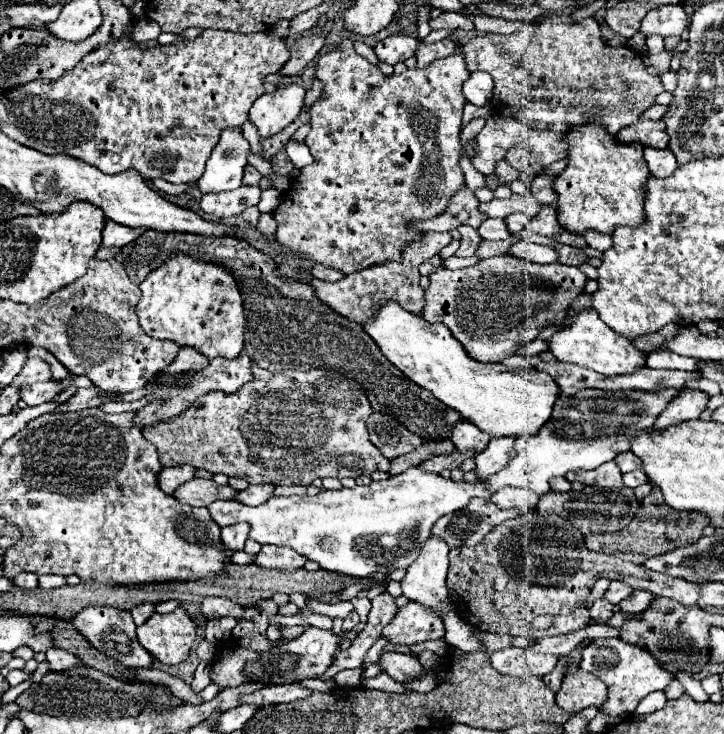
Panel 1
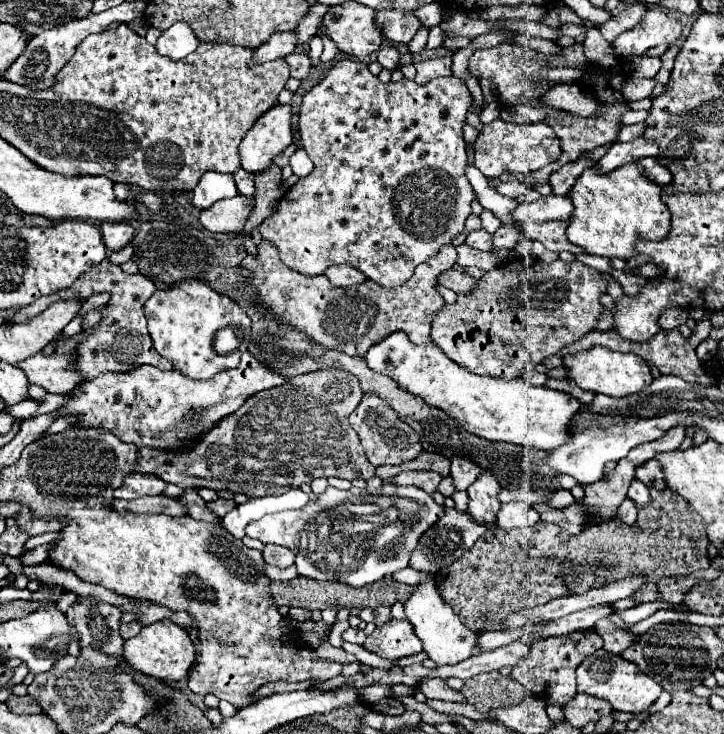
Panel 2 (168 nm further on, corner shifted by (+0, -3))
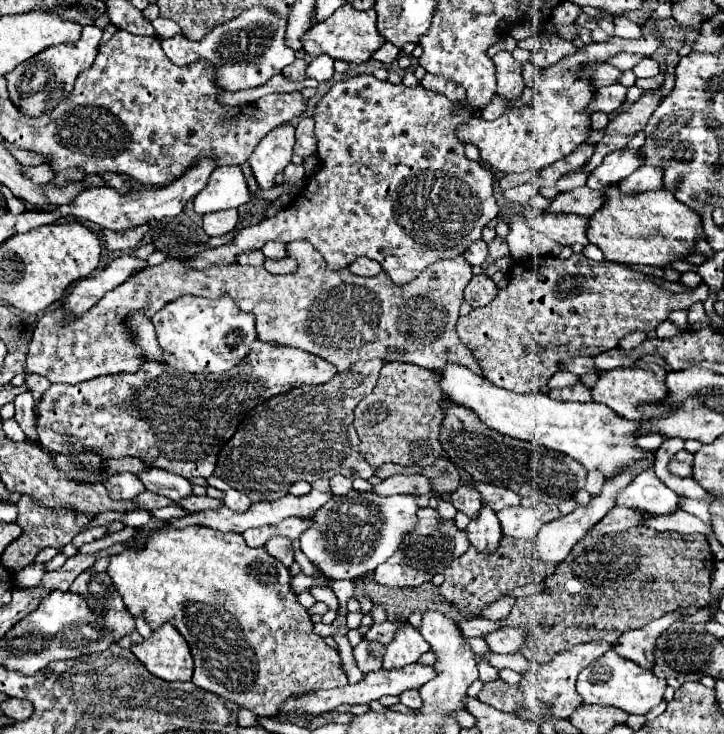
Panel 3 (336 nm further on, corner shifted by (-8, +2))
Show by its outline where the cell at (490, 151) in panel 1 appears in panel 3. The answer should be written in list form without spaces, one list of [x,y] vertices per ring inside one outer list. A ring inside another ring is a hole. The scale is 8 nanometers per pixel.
[[[644,30],[642,38],[638,40],[626,40],[626,38],[612,36],[606,42],[584,46],[576,54],[560,60],[558,64],[550,68],[542,68],[542,84],[536,96],[536,104],[512,108],[492,122],[480,116],[474,116],[466,124],[460,126],[458,130],[460,140],[476,144],[480,150],[480,158],[488,166],[504,174],[542,170],[562,160],[564,156],[568,156],[576,146],[580,146],[588,138],[590,114],[584,114],[584,108],[588,108],[590,100],[594,98],[594,86],[590,84],[588,74],[582,72],[580,68],[590,60],[606,62],[612,54],[618,54],[618,52],[652,56],[660,44],[662,40],[658,36]]]

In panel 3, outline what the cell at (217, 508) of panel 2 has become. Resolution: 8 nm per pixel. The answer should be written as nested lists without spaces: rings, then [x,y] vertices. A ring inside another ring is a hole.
[[[188,496],[180,502],[176,502],[178,506],[190,510],[190,512],[200,512],[200,510],[212,510],[212,508],[220,508],[224,506],[222,500],[216,500],[216,498],[210,498],[210,496]]]

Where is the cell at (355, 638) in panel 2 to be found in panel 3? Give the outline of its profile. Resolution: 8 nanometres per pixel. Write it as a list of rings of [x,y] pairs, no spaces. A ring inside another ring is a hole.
[[[384,622],[384,624],[372,624],[368,628],[368,632],[364,634],[364,640],[370,640],[370,642],[380,642],[380,644],[388,644],[394,636],[394,630],[396,630],[396,624],[394,622]]]

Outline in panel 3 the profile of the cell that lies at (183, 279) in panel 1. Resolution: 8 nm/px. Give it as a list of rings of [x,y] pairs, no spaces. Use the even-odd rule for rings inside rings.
[[[182,296],[176,302],[168,302],[162,310],[152,316],[156,326],[158,342],[164,350],[164,362],[172,368],[192,372],[192,374],[212,374],[226,372],[238,366],[250,350],[250,344],[256,340],[256,318],[242,312],[232,298],[200,298],[200,296]],[[240,330],[244,340],[240,344],[228,344],[228,336]]]

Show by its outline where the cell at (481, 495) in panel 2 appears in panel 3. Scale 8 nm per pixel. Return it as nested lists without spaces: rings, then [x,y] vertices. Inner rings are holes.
[[[490,506],[480,508],[480,514],[466,526],[466,532],[470,544],[476,546],[480,552],[492,552],[502,538],[500,520]]]

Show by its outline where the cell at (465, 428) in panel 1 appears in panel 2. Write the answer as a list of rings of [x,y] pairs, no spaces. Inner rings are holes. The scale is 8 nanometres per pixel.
[[[452,459],[450,477],[454,479],[454,487],[458,491],[466,491],[480,475],[480,469],[468,459]]]

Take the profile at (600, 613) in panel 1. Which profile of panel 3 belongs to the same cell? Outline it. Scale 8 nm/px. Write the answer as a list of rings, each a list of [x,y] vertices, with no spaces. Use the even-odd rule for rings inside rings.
[[[666,614],[654,622],[650,622],[644,628],[638,630],[628,630],[624,632],[618,642],[614,644],[612,650],[616,650],[616,654],[620,654],[622,658],[628,658],[636,664],[640,664],[642,668],[650,668],[652,666],[652,650],[656,644],[656,638],[676,620],[678,616]]]

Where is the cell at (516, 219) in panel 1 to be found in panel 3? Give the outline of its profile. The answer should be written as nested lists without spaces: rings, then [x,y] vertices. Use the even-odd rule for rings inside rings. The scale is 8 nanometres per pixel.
[[[496,236],[494,240],[490,240],[490,242],[488,242],[488,248],[490,248],[488,258],[492,258],[492,260],[496,260],[496,258],[500,258],[500,256],[508,256],[508,254],[510,254],[510,246],[508,246],[508,242],[506,242],[506,240],[502,240],[500,236]]]

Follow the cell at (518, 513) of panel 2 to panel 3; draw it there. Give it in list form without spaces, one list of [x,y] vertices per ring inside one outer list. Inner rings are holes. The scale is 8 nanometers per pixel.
[[[506,506],[498,512],[498,520],[502,524],[502,534],[512,538],[536,538],[540,528],[544,526],[540,508],[526,506]]]

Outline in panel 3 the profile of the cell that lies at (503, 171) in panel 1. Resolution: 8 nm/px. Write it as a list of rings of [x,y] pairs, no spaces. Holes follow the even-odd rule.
[[[520,184],[520,186],[514,186],[514,188],[506,190],[504,196],[512,204],[526,204],[536,192],[538,192],[538,188],[534,184]]]

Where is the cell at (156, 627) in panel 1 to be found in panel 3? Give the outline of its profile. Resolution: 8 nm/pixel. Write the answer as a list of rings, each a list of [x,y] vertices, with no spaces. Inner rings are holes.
[[[168,622],[154,630],[142,644],[132,644],[130,650],[156,678],[168,682],[184,682],[192,678],[194,660],[190,648],[184,642],[184,636],[180,636]]]

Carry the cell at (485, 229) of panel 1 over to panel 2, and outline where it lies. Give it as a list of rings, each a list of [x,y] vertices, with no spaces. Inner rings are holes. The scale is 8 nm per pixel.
[[[484,229],[472,231],[466,237],[466,245],[468,247],[474,247],[474,249],[480,249],[480,251],[490,251],[492,249],[492,235],[486,233]]]

